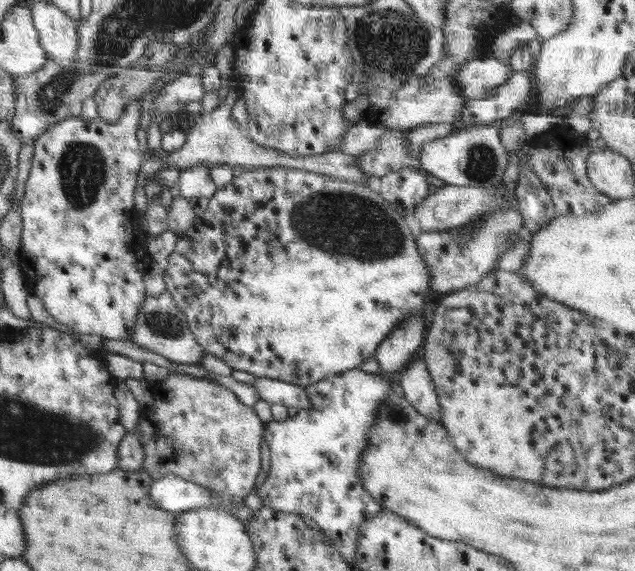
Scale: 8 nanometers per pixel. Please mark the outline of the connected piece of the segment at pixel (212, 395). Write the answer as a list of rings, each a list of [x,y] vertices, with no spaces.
[[[184,372],[169,374],[163,381],[148,382],[155,397],[149,407],[142,407],[137,422],[138,436],[145,452],[144,468],[153,480],[167,474],[181,476],[199,486],[209,488],[213,496],[225,508],[241,506],[244,498],[255,490],[256,480],[260,472],[260,442],[264,422],[254,414],[253,407],[244,406],[226,387],[218,385],[210,379],[192,378]]]

